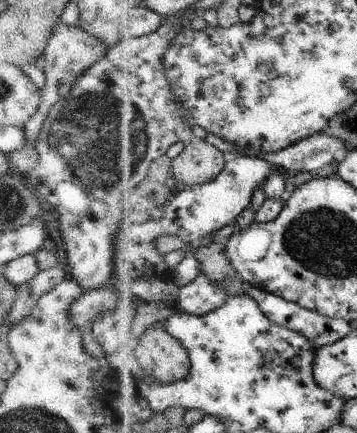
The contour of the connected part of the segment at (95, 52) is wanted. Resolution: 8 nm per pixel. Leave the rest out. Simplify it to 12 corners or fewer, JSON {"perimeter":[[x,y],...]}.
{"perimeter":[[62,24],[44,51],[42,102],[24,125],[35,147],[49,111],[107,51],[87,29]]}

